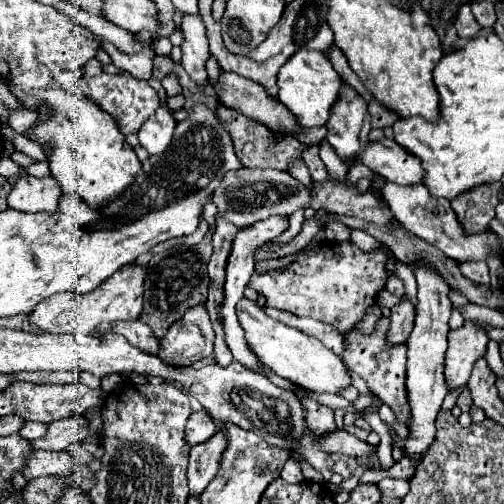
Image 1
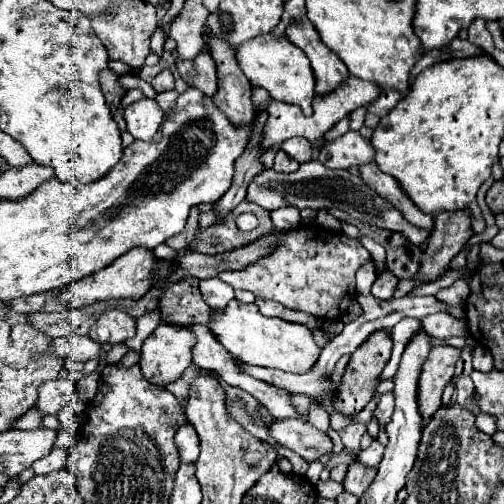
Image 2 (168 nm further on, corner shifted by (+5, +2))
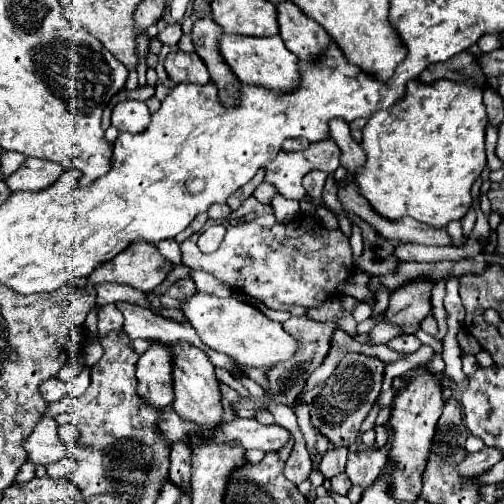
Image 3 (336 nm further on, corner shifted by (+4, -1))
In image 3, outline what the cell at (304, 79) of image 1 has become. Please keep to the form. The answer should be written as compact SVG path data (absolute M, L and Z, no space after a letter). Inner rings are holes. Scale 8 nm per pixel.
M222 33L218 39L218 51L224 57L224 63L230 67L230 71L238 77L242 83L268 87L274 91L290 91L296 89L298 81L298 69L296 61L298 57L294 53L288 53L284 41L280 41L280 35L272 37L244 37L244 35L226 35Z

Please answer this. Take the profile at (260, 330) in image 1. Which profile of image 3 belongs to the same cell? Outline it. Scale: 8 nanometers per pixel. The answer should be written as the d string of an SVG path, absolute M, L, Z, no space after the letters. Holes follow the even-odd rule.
M194 293L180 305L182 313L196 329L200 339L214 351L226 353L242 365L268 369L280 361L286 361L296 353L298 345L294 337L284 333L280 323L270 321L262 311L236 297L216 297L210 293Z

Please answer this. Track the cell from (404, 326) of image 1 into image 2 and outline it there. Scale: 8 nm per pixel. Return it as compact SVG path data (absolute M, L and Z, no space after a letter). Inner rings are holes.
M377 330L373 332L353 354L351 354L351 362L347 366L347 374L343 374L341 378L341 388L339 388L339 394L337 394L337 400L335 402L335 410L337 412L343 412L343 414L357 414L361 412L369 400L375 396L375 390L377 390L377 378L379 374L383 372L385 364L389 362L391 358L391 350L393 350L393 338L391 338L391 332L387 330ZM349 368L353 372L349 372Z

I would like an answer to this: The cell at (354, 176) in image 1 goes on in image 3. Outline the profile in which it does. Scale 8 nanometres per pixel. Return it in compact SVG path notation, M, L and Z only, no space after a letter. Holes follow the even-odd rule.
M446 79L432 85L410 81L406 97L398 105L388 111L372 113L364 125L360 145L366 153L366 163L356 169L354 183L370 207L388 221L400 221L408 215L430 227L446 227L450 221L462 219L470 209L470 187L486 167L486 125L488 117L480 87L472 83L452 83Z

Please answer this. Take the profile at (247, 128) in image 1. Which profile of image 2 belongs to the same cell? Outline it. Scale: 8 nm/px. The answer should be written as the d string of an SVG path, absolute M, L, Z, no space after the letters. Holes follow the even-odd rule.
M211 36L211 56L217 62L219 70L219 90L213 96L213 104L229 118L229 122L237 128L251 126L251 120L255 118L253 104L251 104L251 84L243 70L239 68L235 60L235 52L219 38Z

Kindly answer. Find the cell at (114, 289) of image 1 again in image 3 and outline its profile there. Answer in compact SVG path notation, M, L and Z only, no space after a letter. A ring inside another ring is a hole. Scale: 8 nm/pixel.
M132 241L124 253L118 253L106 265L92 271L90 281L130 285L142 293L152 293L172 271L172 263L164 259L156 245L146 241Z

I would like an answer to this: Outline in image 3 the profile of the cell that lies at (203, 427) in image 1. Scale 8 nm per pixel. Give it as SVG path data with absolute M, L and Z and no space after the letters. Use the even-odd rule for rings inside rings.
M172 445L170 451L170 469L168 469L168 481L176 487L188 491L190 489L190 469L192 469L192 449L188 445Z

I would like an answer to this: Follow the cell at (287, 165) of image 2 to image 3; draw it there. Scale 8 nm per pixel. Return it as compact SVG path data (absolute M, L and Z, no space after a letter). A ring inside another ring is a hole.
M318 141L318 143L310 143L308 149L304 151L280 151L274 159L270 159L264 165L264 183L274 185L274 189L284 195L286 199L300 201L306 196L306 191L302 188L302 177L312 171L312 169L320 169L326 173L334 173L340 167L340 149L336 149L336 145L332 145L332 141Z

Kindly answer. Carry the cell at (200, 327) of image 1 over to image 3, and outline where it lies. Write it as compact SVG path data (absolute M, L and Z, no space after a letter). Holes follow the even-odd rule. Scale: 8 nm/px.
M154 343L136 363L138 397L150 407L164 409L172 403L172 353L164 343Z

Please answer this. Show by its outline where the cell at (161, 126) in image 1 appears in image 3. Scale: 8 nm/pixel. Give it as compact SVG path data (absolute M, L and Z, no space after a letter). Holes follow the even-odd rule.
M120 101L112 109L112 125L120 131L140 133L148 125L150 111L142 101Z

